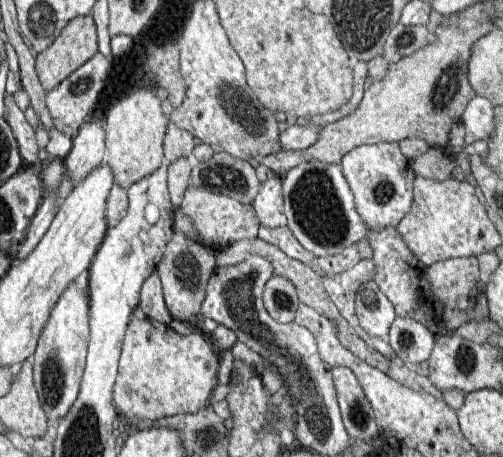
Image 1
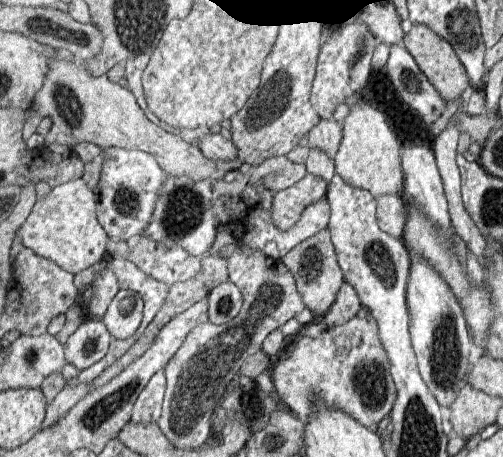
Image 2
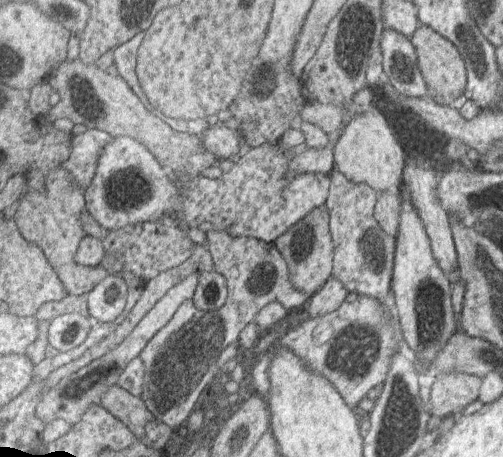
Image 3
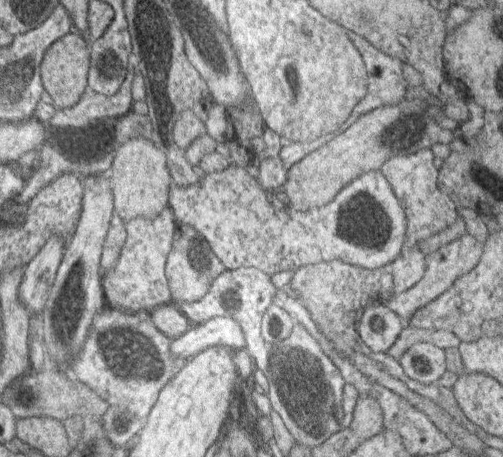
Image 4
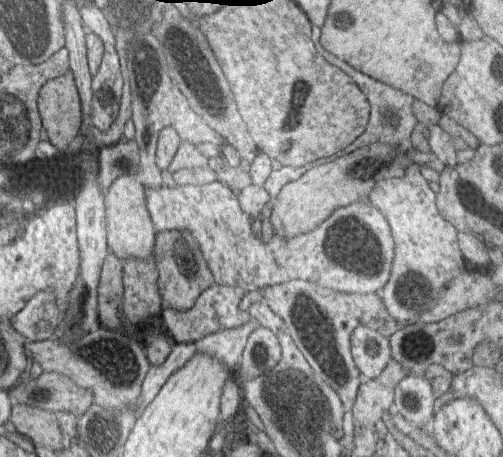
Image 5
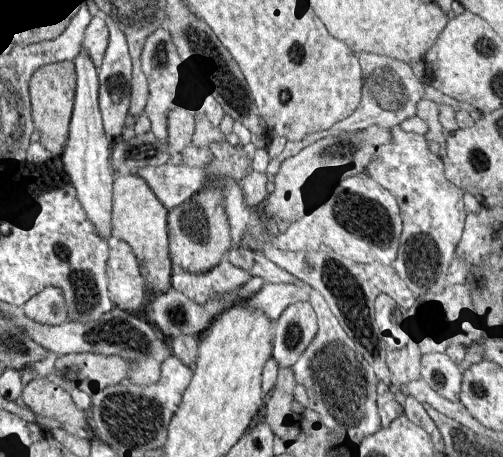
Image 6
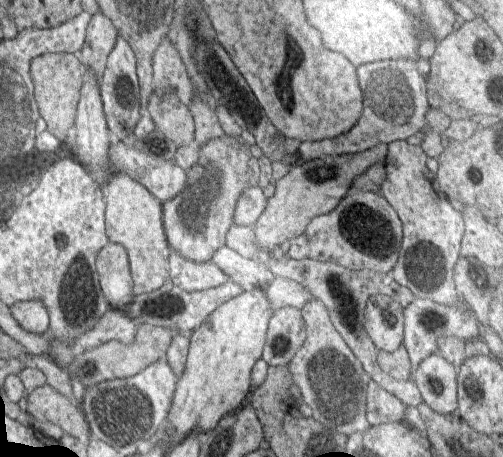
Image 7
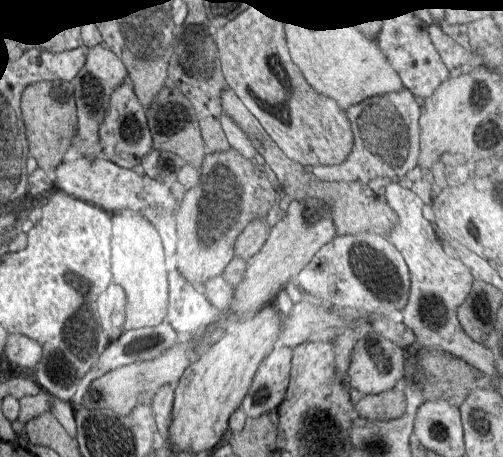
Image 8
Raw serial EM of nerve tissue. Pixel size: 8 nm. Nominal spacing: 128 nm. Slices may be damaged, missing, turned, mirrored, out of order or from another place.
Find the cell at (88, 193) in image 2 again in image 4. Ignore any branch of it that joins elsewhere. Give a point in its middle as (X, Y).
(457, 259)

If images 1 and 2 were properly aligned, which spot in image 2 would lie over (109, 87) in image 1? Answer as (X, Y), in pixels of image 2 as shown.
(393, 87)

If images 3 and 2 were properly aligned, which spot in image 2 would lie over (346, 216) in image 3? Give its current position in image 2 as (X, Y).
(349, 233)

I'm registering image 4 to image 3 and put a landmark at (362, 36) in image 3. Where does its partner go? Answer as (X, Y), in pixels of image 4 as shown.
(144, 35)

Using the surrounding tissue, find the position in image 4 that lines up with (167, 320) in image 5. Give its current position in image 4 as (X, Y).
(179, 300)

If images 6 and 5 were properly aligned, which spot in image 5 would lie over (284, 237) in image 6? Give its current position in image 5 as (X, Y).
(267, 269)

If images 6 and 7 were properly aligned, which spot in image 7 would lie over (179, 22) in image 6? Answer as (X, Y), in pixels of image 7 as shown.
(181, 21)

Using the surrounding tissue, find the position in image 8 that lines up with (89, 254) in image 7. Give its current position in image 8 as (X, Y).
(92, 287)

